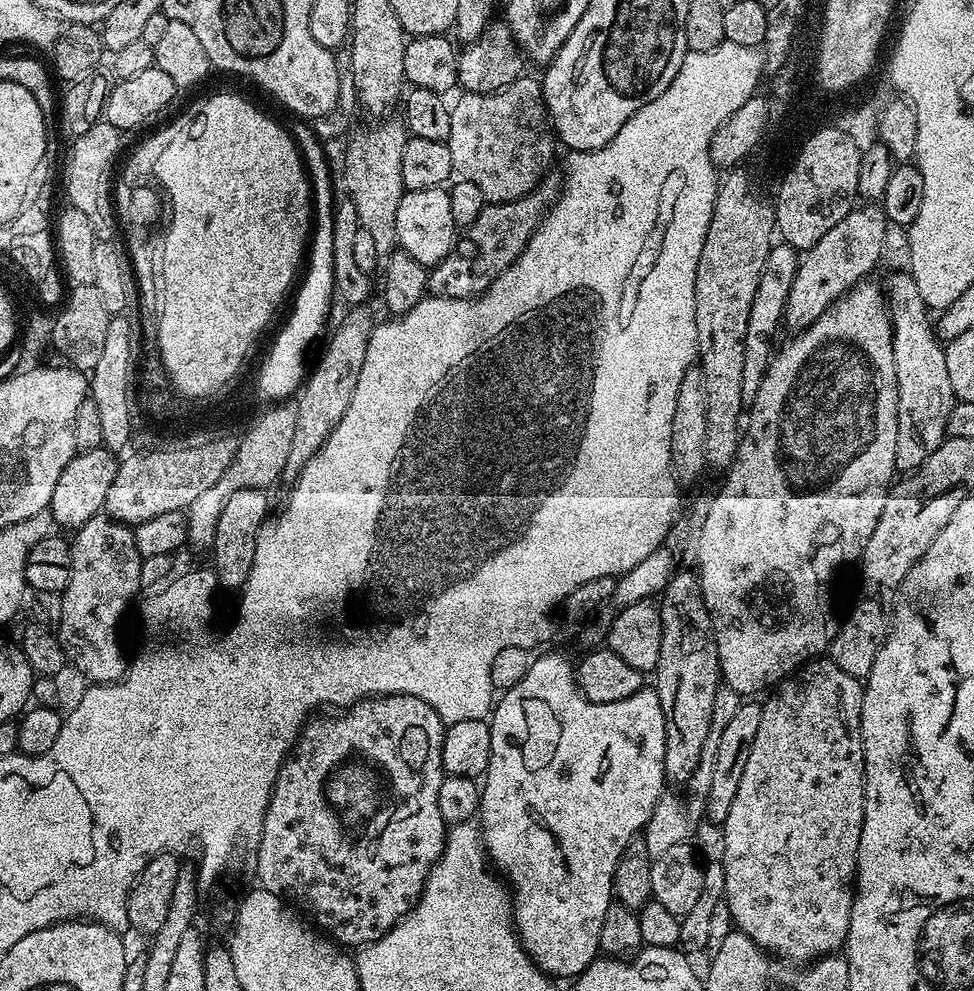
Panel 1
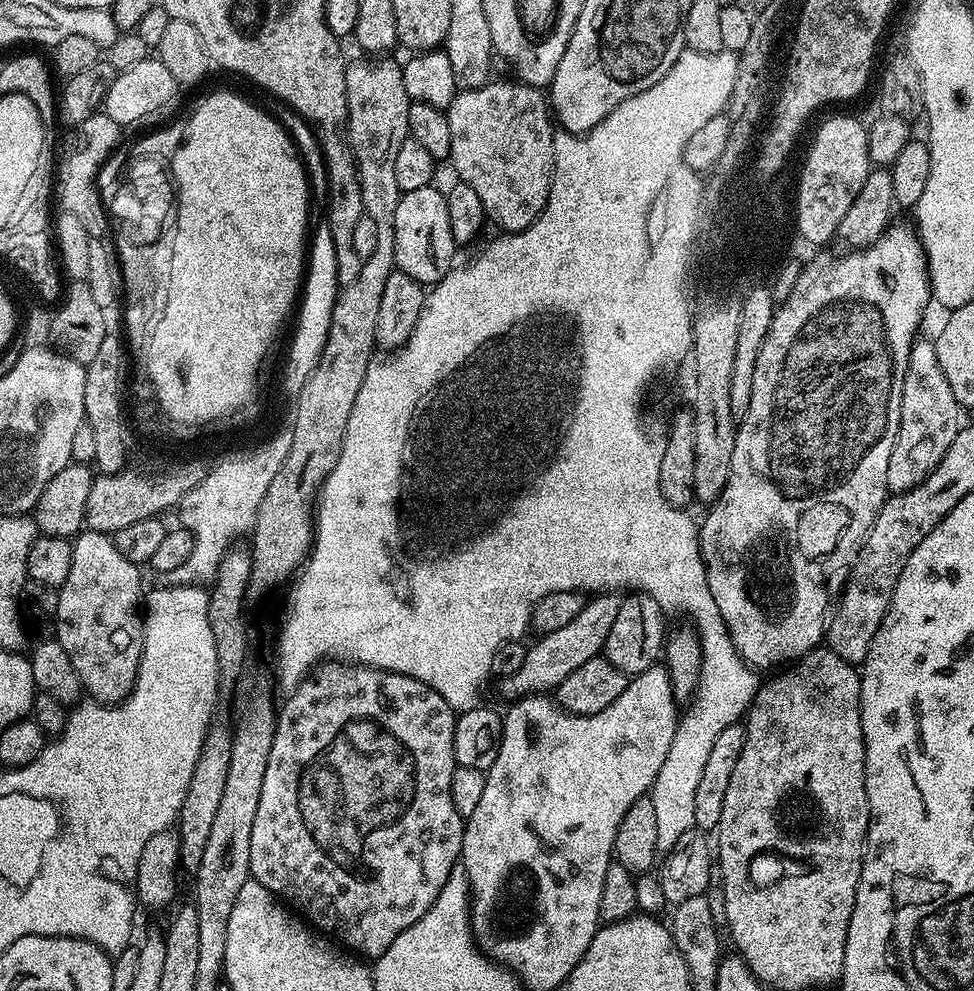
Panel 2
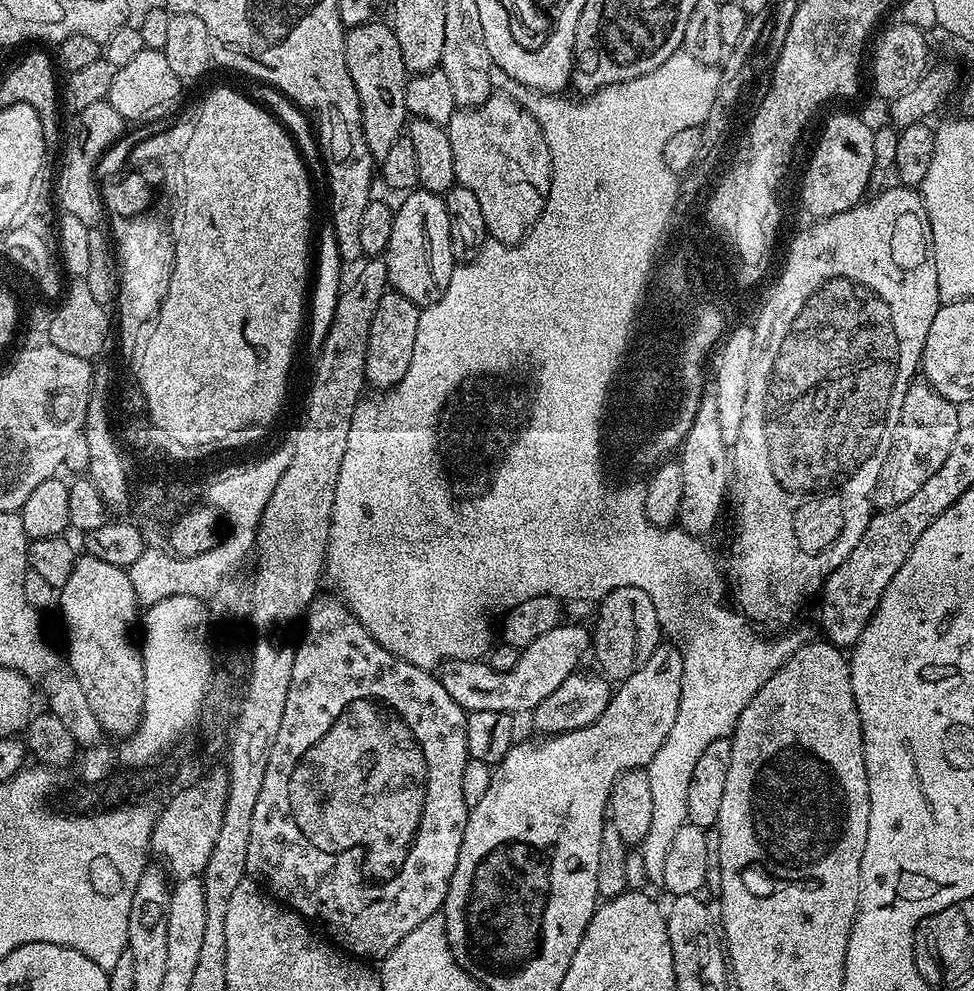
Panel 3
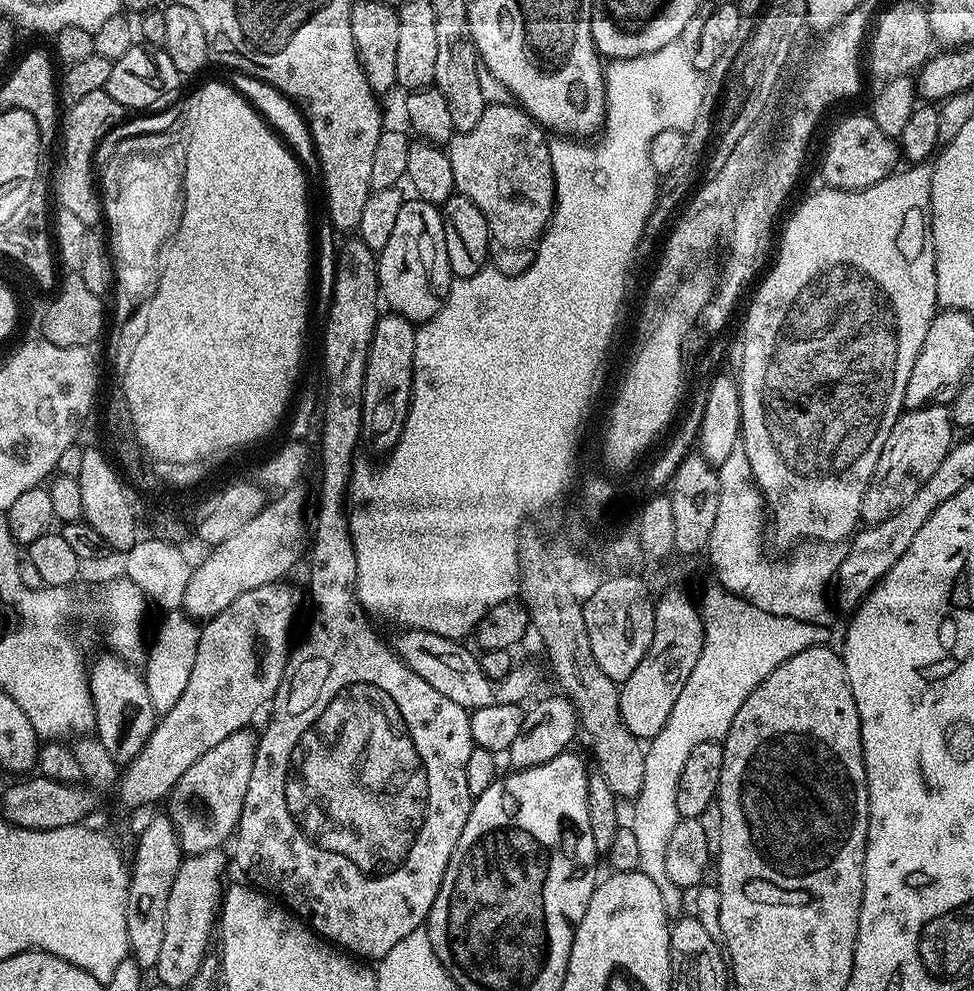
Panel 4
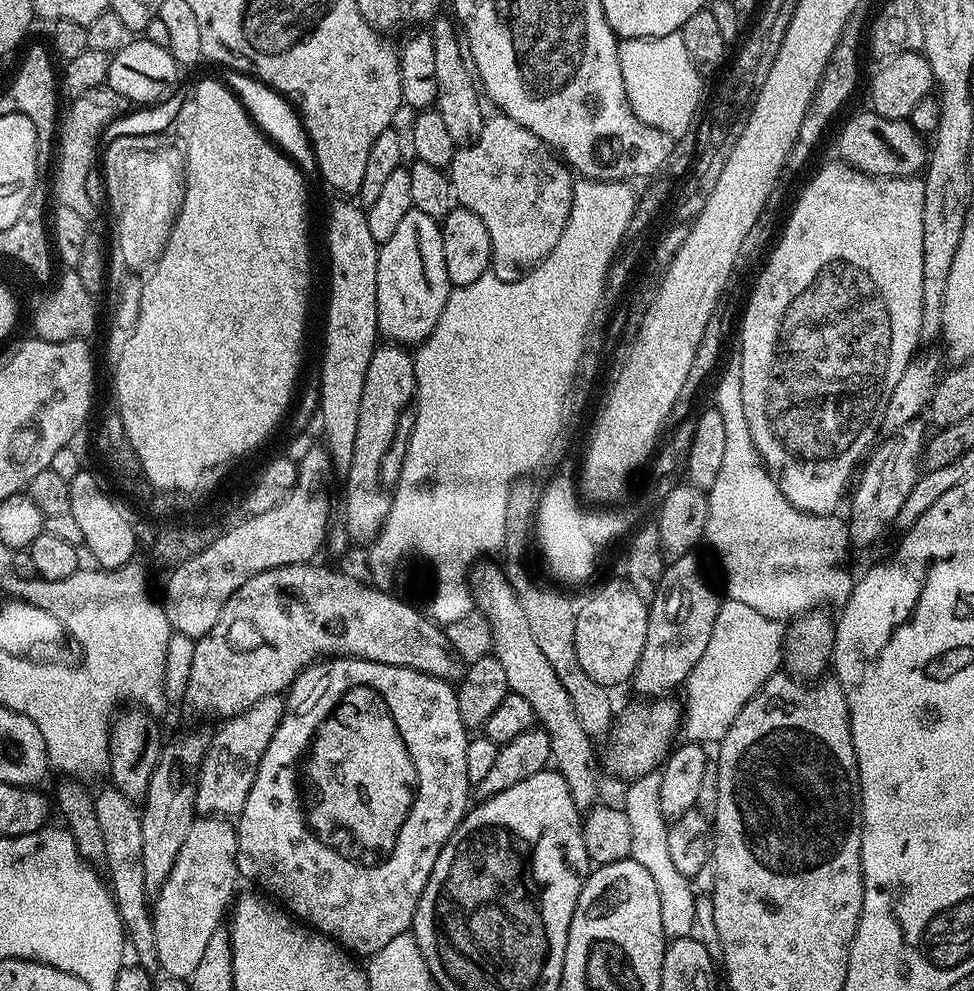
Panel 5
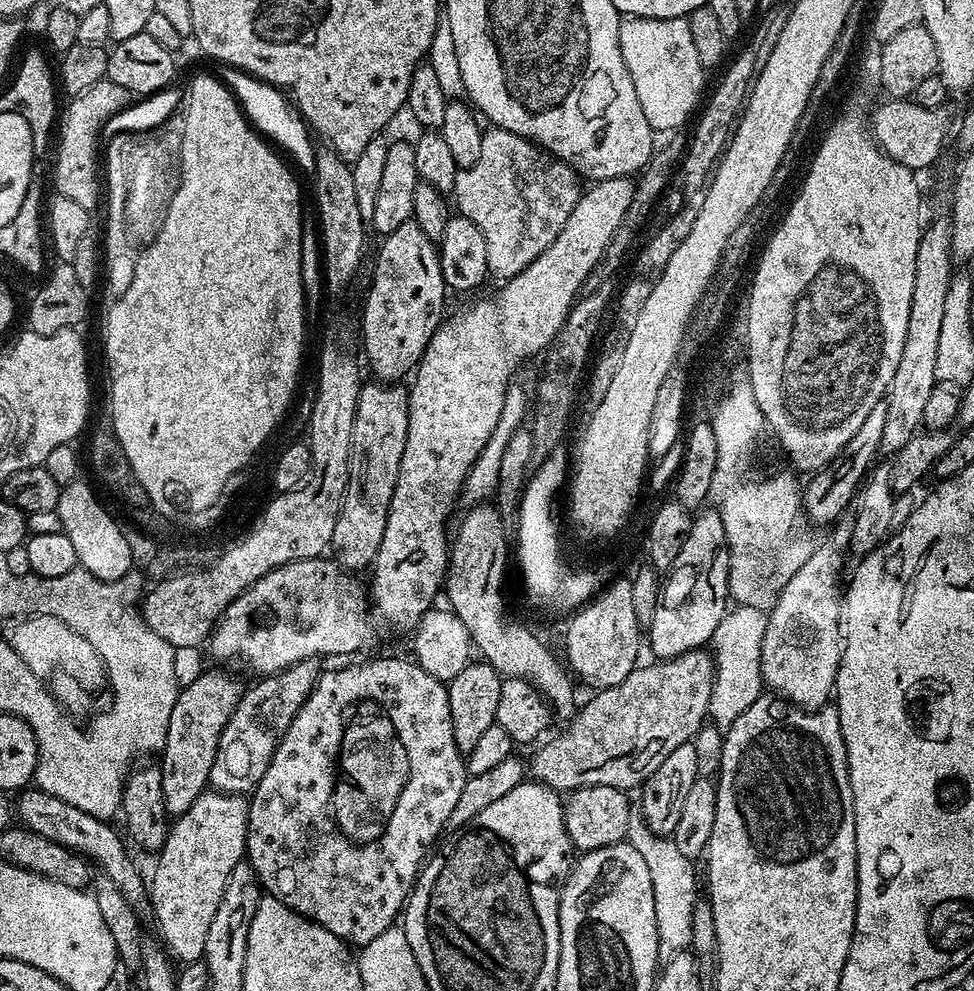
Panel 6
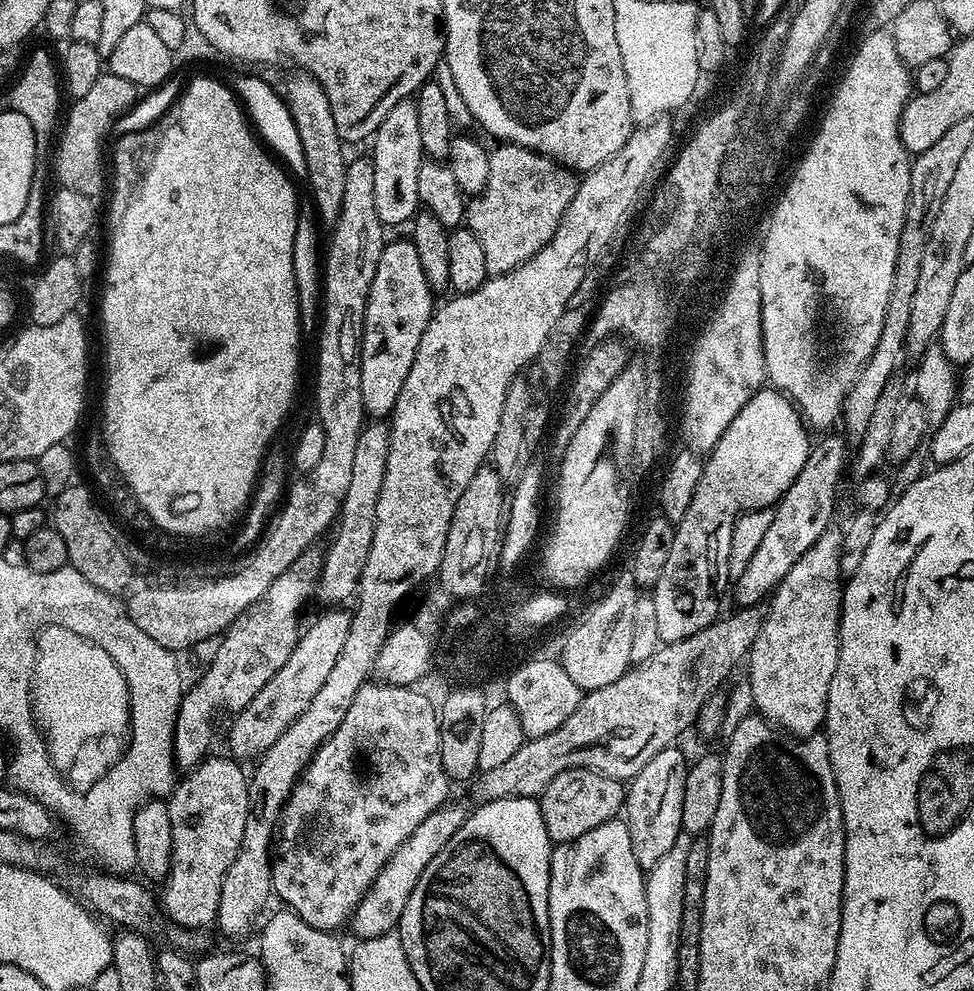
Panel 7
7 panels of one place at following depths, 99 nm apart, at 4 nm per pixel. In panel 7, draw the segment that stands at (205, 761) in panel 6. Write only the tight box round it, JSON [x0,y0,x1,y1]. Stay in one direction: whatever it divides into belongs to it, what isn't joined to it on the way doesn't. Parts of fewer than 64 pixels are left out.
[175,546,322,770]

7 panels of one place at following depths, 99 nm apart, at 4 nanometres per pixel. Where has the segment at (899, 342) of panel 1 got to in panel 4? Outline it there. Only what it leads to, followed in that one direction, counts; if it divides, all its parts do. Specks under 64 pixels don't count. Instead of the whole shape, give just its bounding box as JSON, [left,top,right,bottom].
[861,404,954,525]

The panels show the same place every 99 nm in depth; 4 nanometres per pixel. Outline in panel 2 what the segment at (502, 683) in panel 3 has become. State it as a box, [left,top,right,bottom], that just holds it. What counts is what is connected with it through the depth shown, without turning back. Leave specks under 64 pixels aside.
[499,590,624,698]

